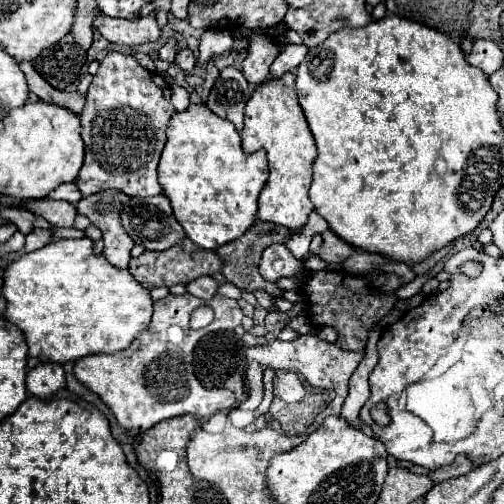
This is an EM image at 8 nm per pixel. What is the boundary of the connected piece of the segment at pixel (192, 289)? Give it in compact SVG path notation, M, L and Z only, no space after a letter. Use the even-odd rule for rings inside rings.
M199 277L187 285L187 291L203 301L209 301L219 289L219 283L213 277Z

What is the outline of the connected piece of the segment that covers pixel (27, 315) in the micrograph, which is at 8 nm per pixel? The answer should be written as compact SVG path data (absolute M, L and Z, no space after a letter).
M89 237L53 241L37 251L19 255L5 269L3 295L9 303L3 317L15 323L25 333L29 355L39 357L47 363L67 363L93 353L123 351L139 333L149 329L153 315L151 289L141 285L129 273L129 269L111 265L103 253L97 255L95 243Z

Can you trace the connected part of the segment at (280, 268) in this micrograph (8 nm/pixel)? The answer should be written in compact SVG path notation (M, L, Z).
M271 245L269 249L265 249L261 263L259 263L259 273L267 281L293 277L301 269L303 269L303 261L293 257L293 253L285 245Z

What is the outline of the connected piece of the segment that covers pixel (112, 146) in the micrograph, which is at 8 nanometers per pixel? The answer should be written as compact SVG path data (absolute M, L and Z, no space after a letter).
M117 51L107 53L101 59L99 71L89 85L87 103L81 111L81 123L83 123L81 137L85 141L85 163L75 181L79 191L83 195L93 195L105 189L121 189L133 197L159 195L161 185L157 183L157 165L165 145L165 129L173 113L175 109L171 105L171 89L167 89L167 81L161 75L141 67L131 53L117 53Z

